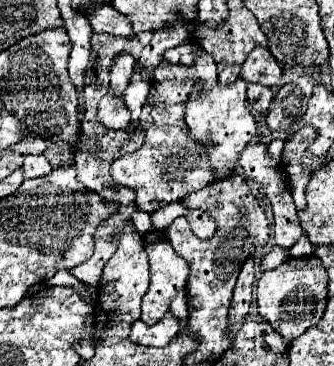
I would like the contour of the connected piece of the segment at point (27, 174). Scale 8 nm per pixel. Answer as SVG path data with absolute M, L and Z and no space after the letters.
M28 156L24 158L22 170L24 170L24 178L40 178L40 176L50 174L52 166L46 156Z

